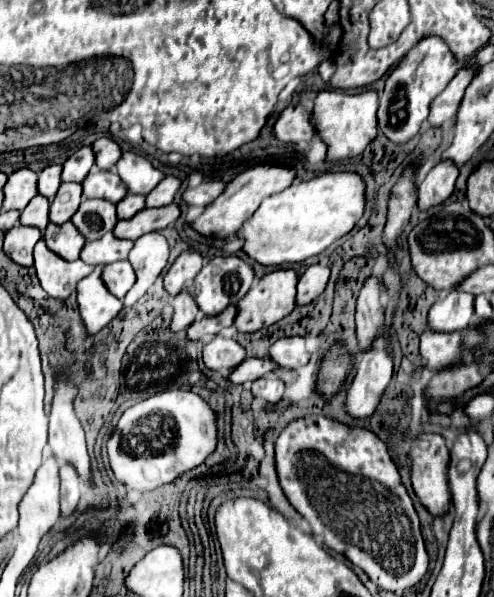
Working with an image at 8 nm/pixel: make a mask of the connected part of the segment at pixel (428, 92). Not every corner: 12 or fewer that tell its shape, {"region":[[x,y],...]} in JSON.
{"region":[[426,37],[390,71],[378,131],[402,145],[468,67]]}

